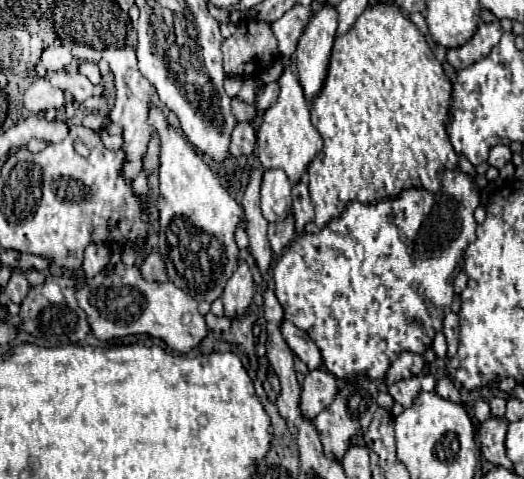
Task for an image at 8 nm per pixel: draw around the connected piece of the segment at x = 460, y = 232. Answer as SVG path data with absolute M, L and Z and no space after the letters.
M456 169L456 171L444 173L442 189L436 195L432 195L424 189L408 189L408 191L402 191L402 195L398 199L386 199L386 201L380 201L380 203L358 203L358 201L354 201L344 209L344 213L340 217L332 219L320 233L300 235L300 237L294 239L294 243L286 249L286 253L274 265L276 297L278 297L280 305L284 307L284 317L288 321L292 321L298 329L306 331L316 341L316 345L320 347L320 353L324 357L324 367L332 375L336 375L336 377L368 375L370 379L382 379L386 375L388 367L398 359L400 353L412 351L412 353L422 355L432 345L434 335L442 329L442 321L444 321L446 313L450 313L450 305L452 305L452 299L454 299L452 283L464 267L464 247L468 247L468 243L472 239L476 239L474 209L478 207L478 203L480 203L480 191L478 191L476 183L466 173Z

